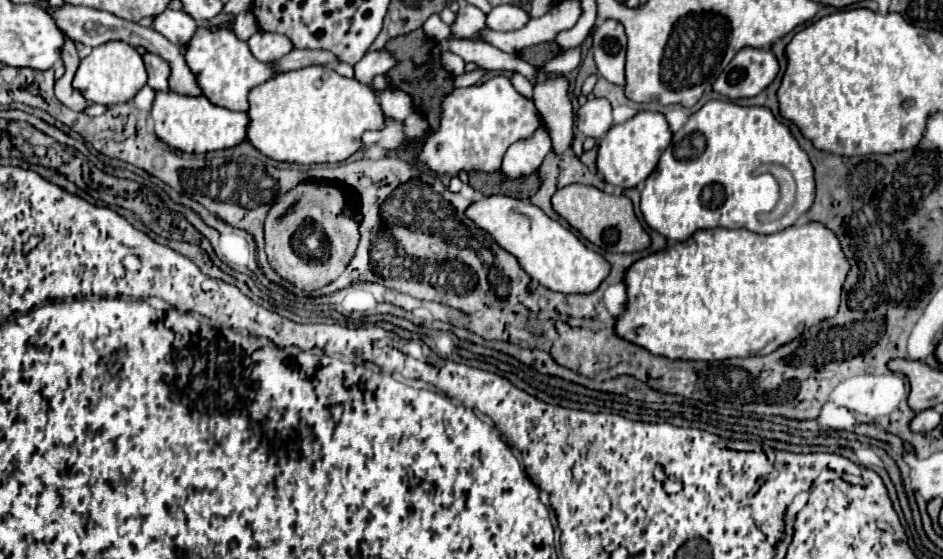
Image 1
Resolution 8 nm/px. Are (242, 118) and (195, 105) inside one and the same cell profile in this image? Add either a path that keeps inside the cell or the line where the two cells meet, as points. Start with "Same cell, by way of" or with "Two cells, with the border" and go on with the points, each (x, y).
Same cell, by way of (216, 114)

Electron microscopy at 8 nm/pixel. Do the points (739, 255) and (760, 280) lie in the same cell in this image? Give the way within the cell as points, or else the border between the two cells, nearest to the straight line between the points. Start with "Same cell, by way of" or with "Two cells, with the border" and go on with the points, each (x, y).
Same cell, by way of (752, 266)

